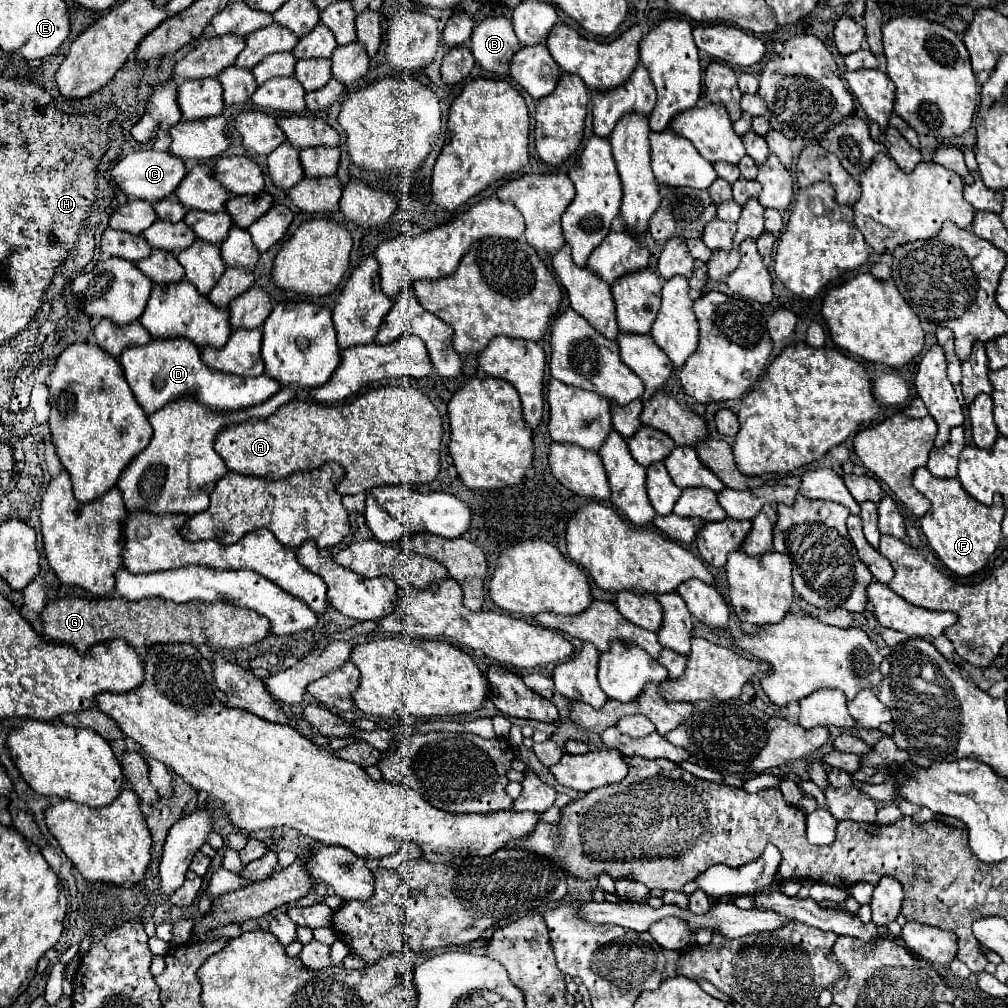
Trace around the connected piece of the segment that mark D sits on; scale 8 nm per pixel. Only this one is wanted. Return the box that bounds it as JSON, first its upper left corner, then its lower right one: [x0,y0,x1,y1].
[120,339,280,415]

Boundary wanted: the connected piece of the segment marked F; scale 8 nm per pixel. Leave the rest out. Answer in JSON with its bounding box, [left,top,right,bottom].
[912,467,1006,577]

